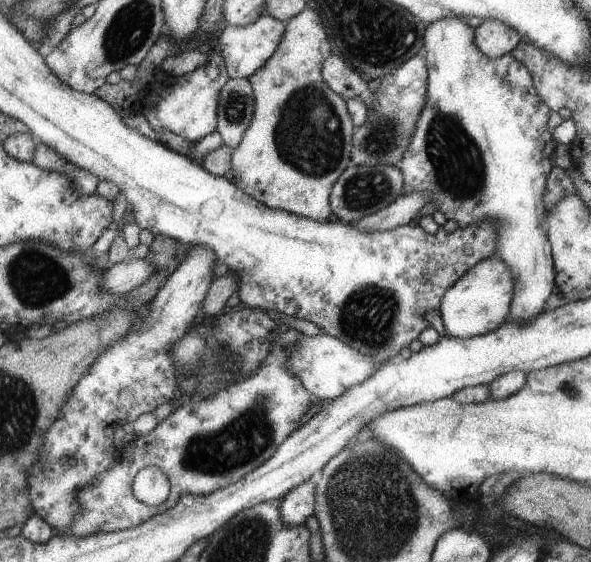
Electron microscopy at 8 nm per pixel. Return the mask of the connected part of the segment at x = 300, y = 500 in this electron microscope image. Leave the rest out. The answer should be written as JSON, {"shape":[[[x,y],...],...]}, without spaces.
{"shape":[[[311,478],[302,485],[292,488],[283,498],[280,506],[284,521],[289,526],[301,526],[307,522],[307,518],[316,514],[315,488],[317,481]]]}

